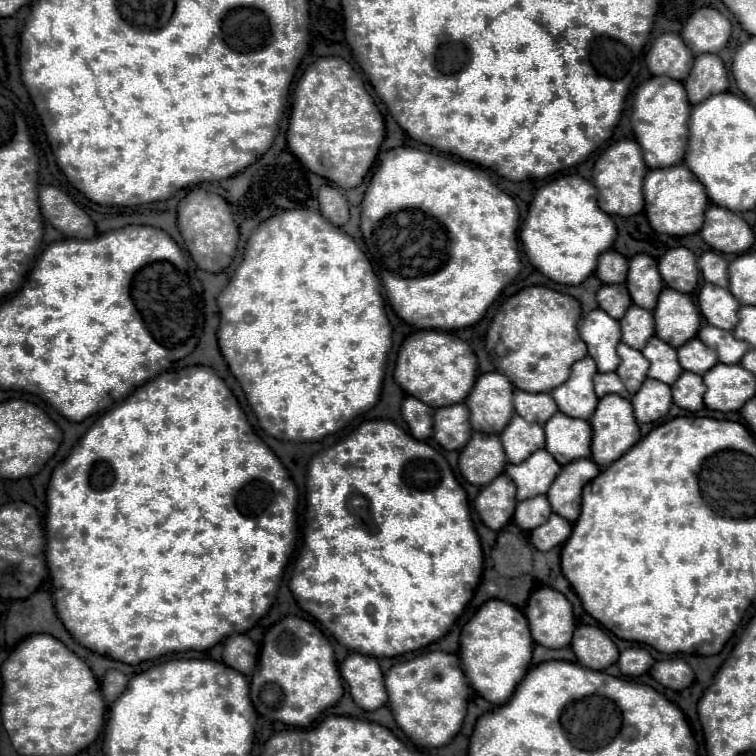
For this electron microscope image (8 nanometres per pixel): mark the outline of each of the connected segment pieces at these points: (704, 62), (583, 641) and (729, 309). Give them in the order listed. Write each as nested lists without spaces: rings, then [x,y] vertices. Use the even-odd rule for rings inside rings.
[[[700,54],[694,60],[690,76],[684,80],[690,104],[698,104],[712,94],[726,92],[728,76],[724,62],[716,54]]]
[[[578,626],[572,640],[578,662],[590,670],[606,670],[618,660],[618,648],[600,626]]]
[[[704,284],[698,294],[698,304],[700,312],[704,318],[722,330],[732,330],[738,322],[738,300],[730,294],[730,290],[714,286],[714,284]]]

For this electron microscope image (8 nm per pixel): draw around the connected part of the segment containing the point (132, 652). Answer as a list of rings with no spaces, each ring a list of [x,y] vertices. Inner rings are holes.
[[[206,366],[162,372],[158,378],[136,388],[124,402],[102,414],[88,434],[74,446],[68,462],[64,460],[54,468],[46,488],[46,504],[46,562],[50,566],[56,612],[66,630],[82,646],[98,654],[108,654],[112,660],[124,664],[140,664],[168,652],[208,650],[230,634],[248,632],[272,606],[280,576],[297,539],[297,490],[288,470],[262,438],[256,436],[226,382]]]

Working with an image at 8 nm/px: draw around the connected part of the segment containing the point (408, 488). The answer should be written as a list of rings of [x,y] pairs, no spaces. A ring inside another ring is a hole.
[[[366,420],[343,441],[312,458],[306,488],[304,554],[300,552],[296,574],[290,580],[290,590],[300,608],[316,618],[342,646],[374,658],[414,652],[444,637],[464,612],[483,573],[482,546],[470,518],[470,504],[446,458],[390,420]],[[342,498],[352,498],[350,506],[344,506]]]

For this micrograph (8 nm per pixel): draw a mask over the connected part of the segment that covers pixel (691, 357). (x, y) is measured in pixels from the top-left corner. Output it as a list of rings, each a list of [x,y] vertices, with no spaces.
[[[692,338],[690,342],[686,342],[678,348],[678,362],[684,370],[690,370],[690,372],[702,376],[706,370],[710,370],[718,362],[718,358],[716,358],[714,350],[704,346],[698,338]]]

